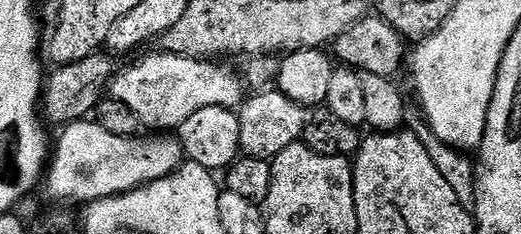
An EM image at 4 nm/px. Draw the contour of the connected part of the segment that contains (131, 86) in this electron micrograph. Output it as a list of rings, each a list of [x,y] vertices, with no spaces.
[[[161,50],[155,52],[155,56],[146,56],[143,60],[138,60],[131,68],[126,68],[123,72],[121,69],[108,85],[109,95],[115,100],[124,102],[124,106],[128,106],[128,110],[136,114],[139,125],[146,127],[147,124],[150,127],[147,129],[150,130],[176,130],[184,121],[192,118],[196,110],[204,110],[208,106],[234,110],[243,103],[241,82],[228,69],[216,65],[219,63],[203,62],[193,56],[177,56]]]

